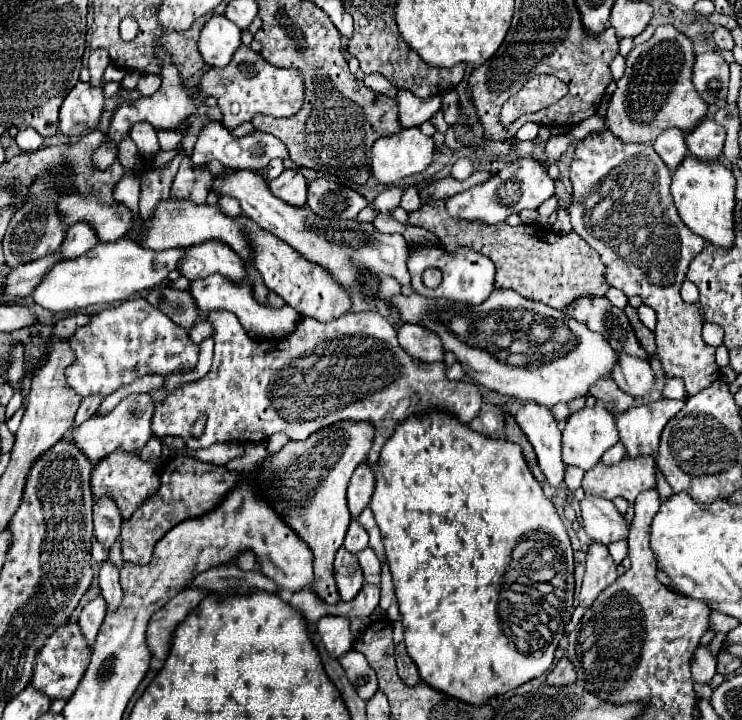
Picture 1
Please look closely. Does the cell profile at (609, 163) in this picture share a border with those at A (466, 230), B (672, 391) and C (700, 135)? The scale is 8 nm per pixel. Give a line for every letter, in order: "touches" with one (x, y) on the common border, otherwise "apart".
A: touches (597, 253)
B: touches (682, 380)
C: apart

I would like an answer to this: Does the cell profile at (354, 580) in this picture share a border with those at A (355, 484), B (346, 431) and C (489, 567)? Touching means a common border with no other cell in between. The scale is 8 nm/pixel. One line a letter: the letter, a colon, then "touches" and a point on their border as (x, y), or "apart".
A: apart
B: touches (333, 573)
C: apart

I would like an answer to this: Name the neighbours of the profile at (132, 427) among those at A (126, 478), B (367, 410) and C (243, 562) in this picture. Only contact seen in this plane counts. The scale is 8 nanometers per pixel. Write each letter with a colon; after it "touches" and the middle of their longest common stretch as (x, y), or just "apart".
A: touches (114, 451)
B: touches (153, 414)
C: apart

